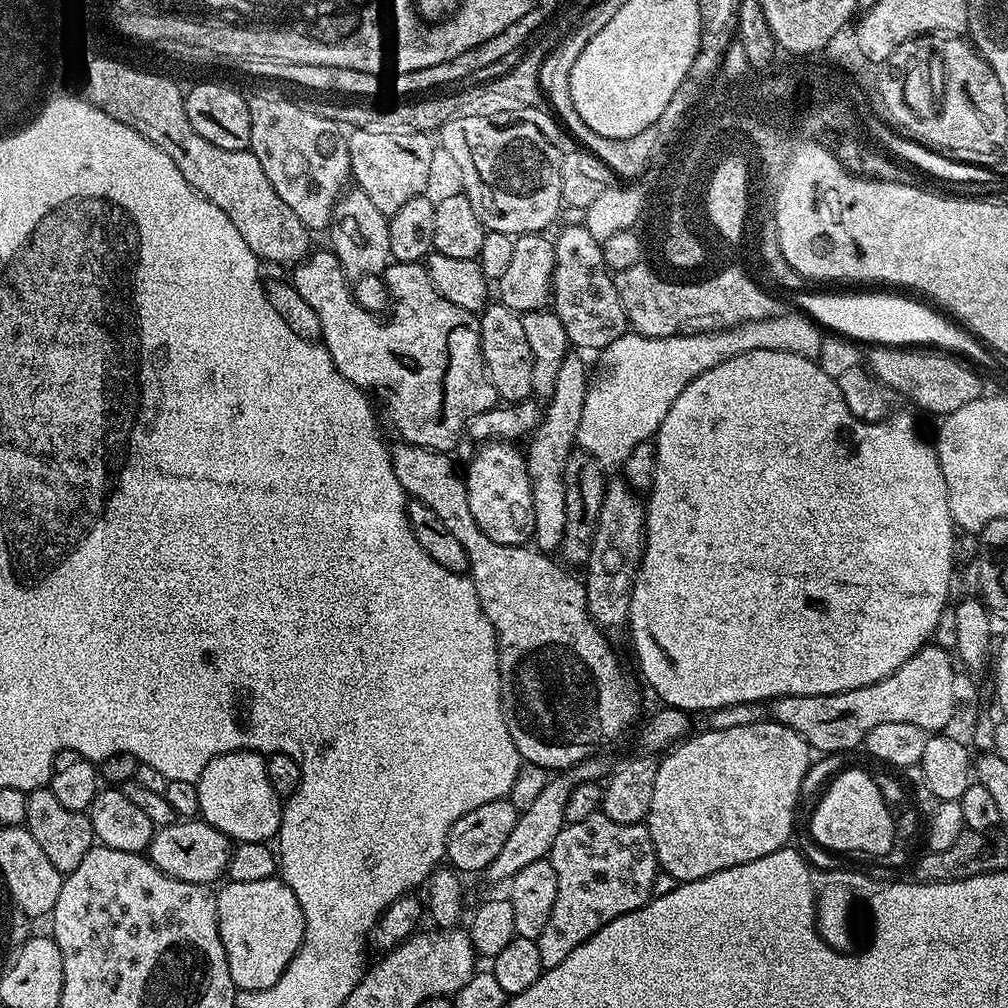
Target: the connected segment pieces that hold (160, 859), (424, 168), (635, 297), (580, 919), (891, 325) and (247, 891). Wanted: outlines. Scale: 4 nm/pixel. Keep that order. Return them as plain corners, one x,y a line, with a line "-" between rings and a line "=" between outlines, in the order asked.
180,818
165,828
153,831
146,855
154,866
158,866
158,870
162,870
170,878
212,886
219,876
223,877
227,873
232,850
233,845
228,836
210,826
203,818
=
357,128
347,133
346,139
351,179
384,216
392,216
404,203
410,202
410,198
423,196
429,191
432,144
434,148
434,140
429,133
405,130
402,134
374,134
374,130
369,128
=
639,263
615,273
614,279
618,298
622,298
622,306
626,310
631,331
638,332
642,336
666,338
667,336
689,336
699,332
721,332
724,328
733,328
755,320
765,320
771,316
781,315
782,312
779,302
770,293
763,292
755,279
745,279
740,272
725,272
719,279
703,287
671,287
668,280
645,271
=
603,811
595,812
590,814
590,818
582,818
582,822
565,824
558,838
554,838
550,859
554,874
558,874
558,894
554,910
550,910
550,922
546,922
546,930
542,930
540,937
535,940
544,969
558,966
568,957
570,950
578,950
582,942
598,934
598,930
614,922
614,918
622,918
622,914
630,914
653,899
652,887
658,865
647,823
623,824
614,821
=
816,292
813,296
802,297
800,304
799,307
811,316
817,325
825,329
828,327
828,330
853,342
869,340
867,343
872,346
890,344
897,348
904,346
906,340
928,340
960,348
982,362
994,362
989,349
959,323
953,322
935,307
927,308
926,305
919,304
916,300
907,300
904,296
887,296
884,292
860,292
857,296
827,296
824,292
=
280,878
263,880
262,882
228,882
225,883
225,885
224,889
219,889
216,898
216,921
218,922
218,930
222,938
222,946
226,950
226,962
230,966
230,978
234,978
237,989
244,992
266,990
270,986
274,986
274,982
278,982
278,978
282,978
286,966
290,966
294,954
300,949
300,943
304,937
304,915
302,914
302,906
298,906
298,898
294,898
290,886
286,886
283,879

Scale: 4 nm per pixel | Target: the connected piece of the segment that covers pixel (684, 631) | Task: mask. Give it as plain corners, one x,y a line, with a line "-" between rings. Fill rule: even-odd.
750,350
746,354
738,354
718,366
706,370
706,374
698,374
698,378
694,378
694,382
690,386
686,386
686,390
682,390
682,394
678,394
678,398
674,398
674,406
670,406
662,426
654,437
656,477
646,496
644,561
640,564
640,573
636,575
636,585
632,591
627,622
627,627
632,628
632,644
636,647
636,660
640,663
641,673
639,672
639,675
641,677
644,675
648,679
649,686
664,699
663,703
667,707
680,708
689,714
695,714
695,712
707,714
713,708
771,702
778,696
825,696
835,692
854,690
894,674
894,670
898,670
898,666
902,666
902,662
906,662
906,658
913,656
919,648
923,648
935,637
938,618
942,618
942,614
949,607
948,591
952,588
952,530
954,531
950,506
947,502
946,480
943,478
937,449
931,443
928,445
920,437
920,432
916,429
915,418
907,416
904,412
898,413
897,416
889,414
876,423
865,423
860,416
854,414
851,407
848,409
848,404
844,401
839,387
841,385
828,377
815,360
807,360
798,354
779,352
778,350

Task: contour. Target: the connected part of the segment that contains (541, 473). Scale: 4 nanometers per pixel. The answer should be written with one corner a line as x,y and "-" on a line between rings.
570,354
562,362
562,367
558,369
558,378
554,382
554,394
546,402
546,409
537,424
536,431
529,439
530,446
526,448
525,464
527,474
531,482
531,497
534,501
534,522
533,543
535,547
549,554
556,554
563,546
563,535
566,529
566,488
563,485
564,464
567,458
577,447
576,435
578,434
578,422
582,422
582,406
586,406
586,394
590,383
588,368
584,365
584,360
580,354

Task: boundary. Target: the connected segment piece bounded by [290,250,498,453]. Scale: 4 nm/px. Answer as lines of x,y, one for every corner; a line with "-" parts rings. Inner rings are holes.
324,250
324,252
316,252
313,251
311,254
304,257
303,260
300,261
299,264
295,265
291,269
292,276
290,275
290,282
293,284
296,289
298,290
298,294
302,294
302,298
306,302
310,302
310,306
314,306
314,314
318,314
318,322
320,323
320,335
322,337
322,343
325,348
327,348
328,353
330,354
330,358
334,362
334,366
338,366
338,370
342,373
343,376
345,376
346,379
348,379
350,382
354,382
354,386
358,386
359,388
364,389
365,392
372,394
376,391
375,399
378,401
380,399
379,407
382,409
384,407
384,412
386,415
389,416
390,419
392,419
392,424
394,427
396,427
396,432
398,435
400,435
399,439
403,441
403,443
406,444
417,444
418,446
422,446
423,448
433,448
436,452
446,452
451,453
453,451
452,447
455,446
456,443
459,442
460,436
461,440
462,437
465,435
468,423
473,420
478,414
482,414
485,412
488,408
494,408
497,407
498,404
498,397
496,394
496,387
492,385
492,381
488,379
488,370
484,366
484,355
480,353
480,321
478,319
477,313
475,312
467,312
466,310
462,310
462,306
454,306
454,302
446,302
446,298
442,298
442,294
438,294
438,290
434,290
434,282
430,282
430,274
428,273
427,267
423,263
418,264
397,264
395,262
389,263
388,269
384,271
384,282
388,285
388,294
389,297
394,301
394,303
391,305
390,308
390,315
387,317
389,318
388,321
383,324
381,317
379,315
367,312
366,309
364,309
362,306
358,306
358,302
355,300
355,298
352,297
352,289
348,287
345,279
344,279
344,271
342,270
342,266
338,262
338,258
331,252
330,250

